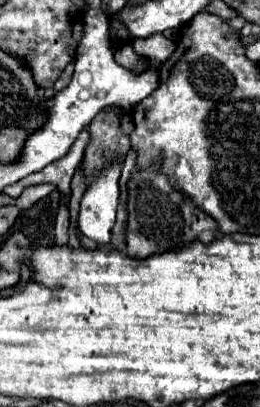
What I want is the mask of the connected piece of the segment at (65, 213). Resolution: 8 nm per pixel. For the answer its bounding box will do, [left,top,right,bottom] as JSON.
[55,202,69,244]

